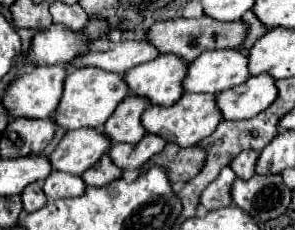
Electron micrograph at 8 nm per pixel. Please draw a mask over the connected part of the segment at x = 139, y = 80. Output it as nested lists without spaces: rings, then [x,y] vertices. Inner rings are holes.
[[[161,54],[159,58],[139,64],[125,74],[129,90],[137,96],[145,96],[151,104],[169,106],[183,96],[181,80],[187,72],[187,62],[181,56]]]

